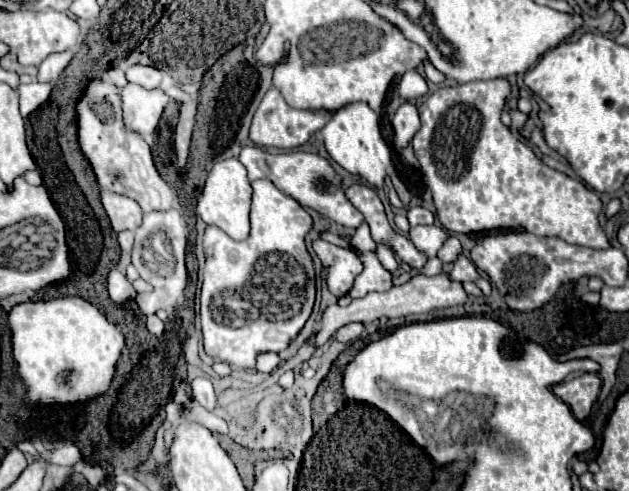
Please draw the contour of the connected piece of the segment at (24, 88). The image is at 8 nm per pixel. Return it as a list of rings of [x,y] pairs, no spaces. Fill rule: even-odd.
[[[32,81],[28,85],[20,85],[18,95],[20,95],[20,113],[22,113],[22,117],[28,117],[32,111],[36,111],[50,97],[50,91],[52,91],[50,83]]]

